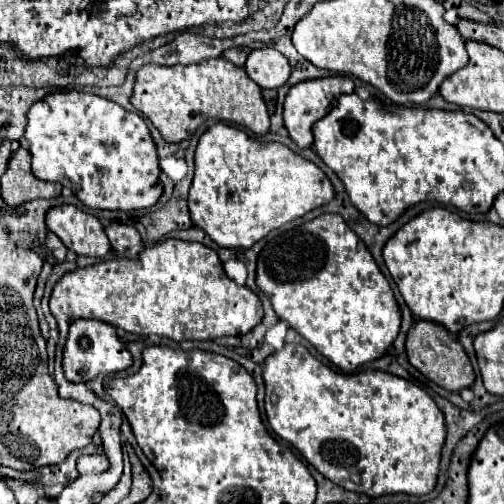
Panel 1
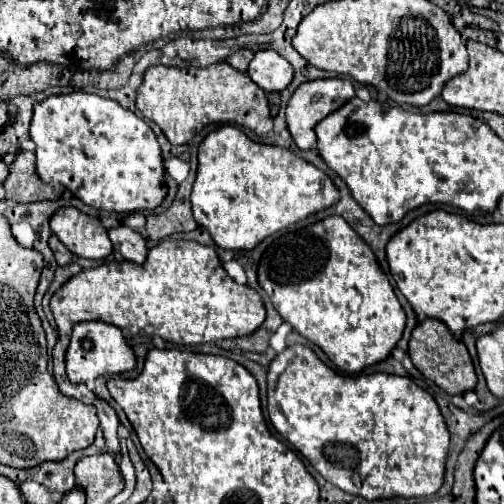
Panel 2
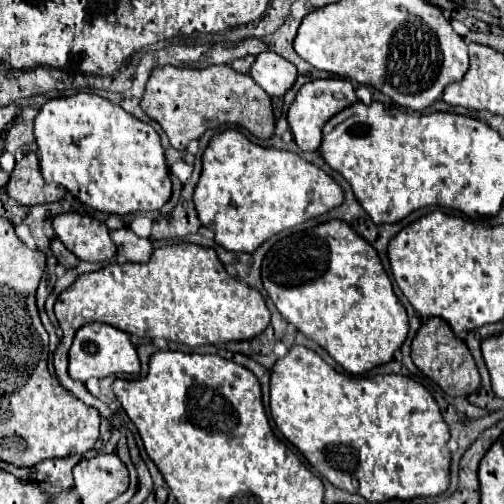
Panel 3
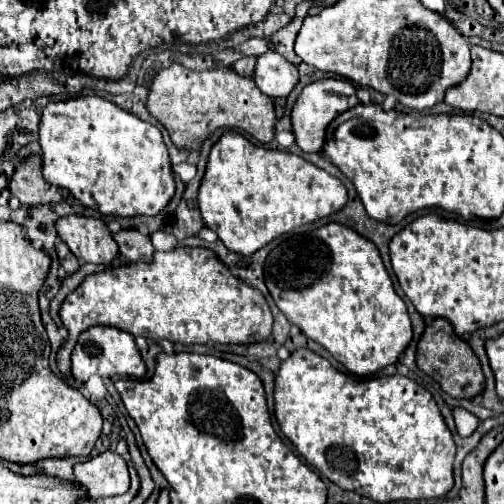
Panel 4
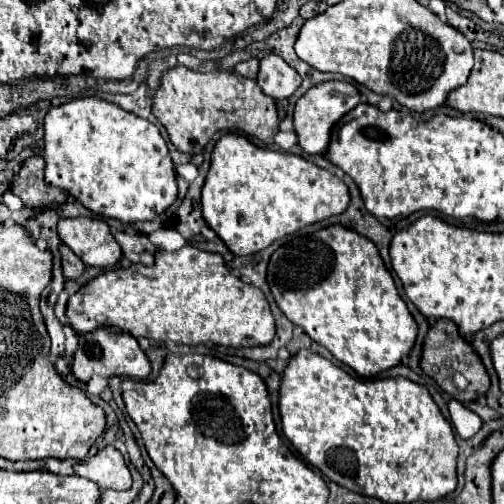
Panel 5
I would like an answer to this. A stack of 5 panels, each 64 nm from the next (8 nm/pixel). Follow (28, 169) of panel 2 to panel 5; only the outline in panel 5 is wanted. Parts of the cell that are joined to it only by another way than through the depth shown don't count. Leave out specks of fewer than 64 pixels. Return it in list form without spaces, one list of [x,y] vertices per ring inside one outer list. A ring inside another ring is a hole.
[[[30,156],[18,176],[12,182],[12,192],[26,204],[26,206],[34,206],[34,208],[42,208],[42,206],[50,206],[50,204],[62,204],[66,202],[68,194],[60,188],[56,188],[56,192],[46,186],[44,182],[44,158],[42,156]]]

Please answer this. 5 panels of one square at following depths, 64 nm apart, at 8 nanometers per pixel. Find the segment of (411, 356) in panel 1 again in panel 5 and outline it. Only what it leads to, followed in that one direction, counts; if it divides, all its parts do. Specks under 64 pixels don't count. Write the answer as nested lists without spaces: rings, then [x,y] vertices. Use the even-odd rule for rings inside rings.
[[[438,320],[438,322],[432,324],[432,328],[428,330],[426,340],[424,340],[424,350],[422,350],[420,368],[422,368],[430,378],[434,378],[442,390],[446,390],[450,396],[454,396],[454,398],[460,400],[460,402],[474,402],[474,400],[478,400],[482,394],[486,394],[488,388],[490,388],[490,376],[488,376],[488,372],[486,372],[480,356],[478,356],[476,350],[458,334],[458,328],[456,328],[456,324],[454,324],[452,320],[444,320],[444,332],[442,332],[442,320]],[[456,370],[458,370],[460,374],[464,374],[464,376],[468,378],[468,382],[470,382],[470,386],[466,388],[466,392],[458,392],[456,386],[454,386],[454,382],[452,382],[452,374],[454,374]]]

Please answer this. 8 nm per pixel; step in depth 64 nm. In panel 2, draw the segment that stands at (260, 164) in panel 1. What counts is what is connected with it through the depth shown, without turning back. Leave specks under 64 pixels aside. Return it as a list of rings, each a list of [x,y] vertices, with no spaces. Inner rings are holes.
[[[222,126],[210,132],[198,148],[198,176],[192,188],[192,212],[196,216],[198,226],[206,228],[216,246],[224,250],[252,250],[274,232],[296,224],[310,214],[326,210],[338,200],[338,188],[314,164],[306,162],[304,158],[296,156],[286,148],[252,142],[242,130],[234,126]]]

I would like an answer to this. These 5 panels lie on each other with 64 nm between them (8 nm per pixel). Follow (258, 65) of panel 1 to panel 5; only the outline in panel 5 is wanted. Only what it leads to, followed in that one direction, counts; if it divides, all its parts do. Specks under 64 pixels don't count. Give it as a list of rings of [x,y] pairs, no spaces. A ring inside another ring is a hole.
[[[268,54],[260,60],[260,72],[256,82],[260,84],[264,94],[282,100],[282,98],[290,98],[298,90],[302,78],[292,66],[288,66],[276,54]]]

